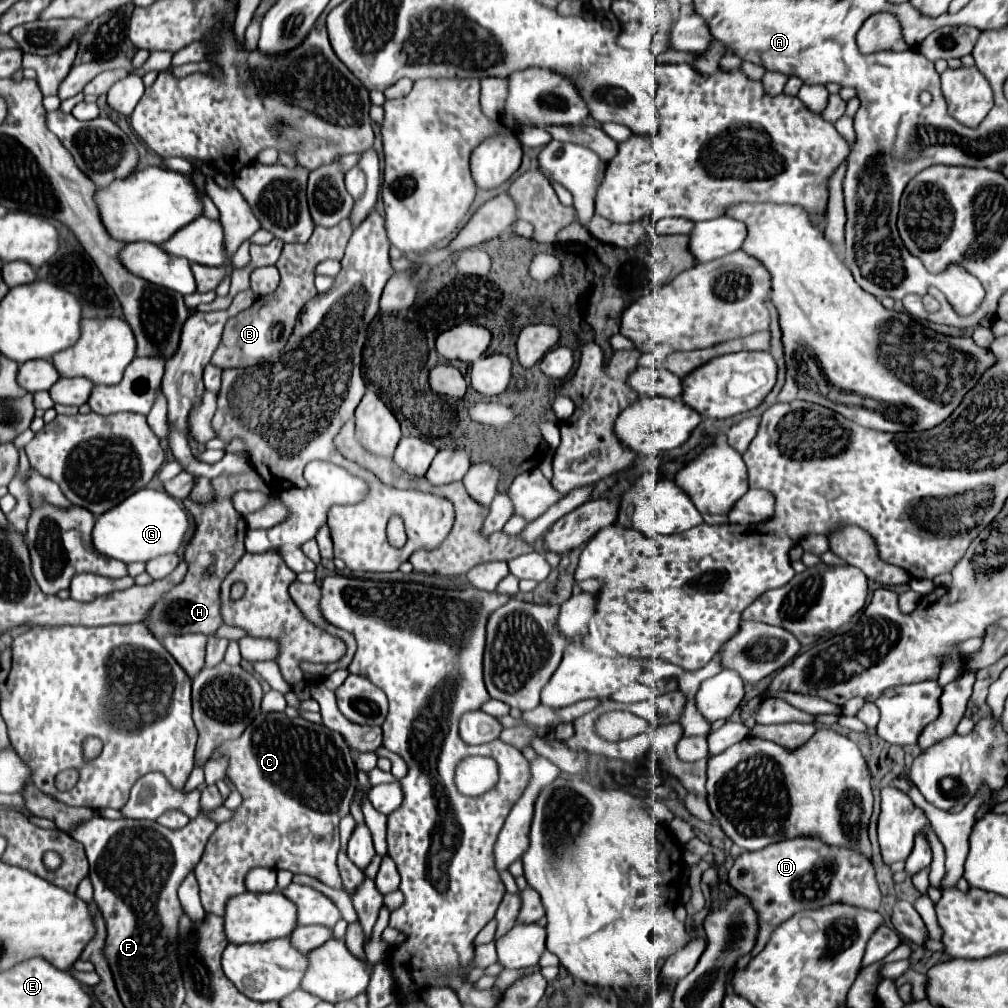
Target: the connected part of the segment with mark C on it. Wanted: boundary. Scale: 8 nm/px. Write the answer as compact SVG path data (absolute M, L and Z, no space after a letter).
M260 713L260 717L256 717L246 727L242 737L224 741L212 753L212 759L220 757L228 759L226 777L234 783L244 801L234 811L234 819L218 825L206 845L202 861L194 869L200 885L200 901L206 913L224 917L226 901L230 901L230 897L246 893L244 879L248 871L256 867L304 873L332 889L344 891L344 883L336 865L336 853L340 849L338 821L348 815L358 779L350 747L346 745L342 735L326 729L326 725L312 725L306 719L290 719L286 713Z

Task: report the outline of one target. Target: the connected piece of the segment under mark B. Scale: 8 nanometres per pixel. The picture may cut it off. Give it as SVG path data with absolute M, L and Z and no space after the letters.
M346 219L346 221L340 221L340 225L334 225L330 229L316 227L310 241L304 245L290 245L290 243L284 245L282 255L276 263L282 275L278 289L270 295L258 297L250 309L238 313L226 323L222 341L210 363L222 365L222 367L248 367L248 365L256 365L256 359L264 359L266 353L276 353L278 349L284 349L300 309L316 295L314 267L324 259L340 261L350 235L352 235L352 227L350 227L350 221Z

